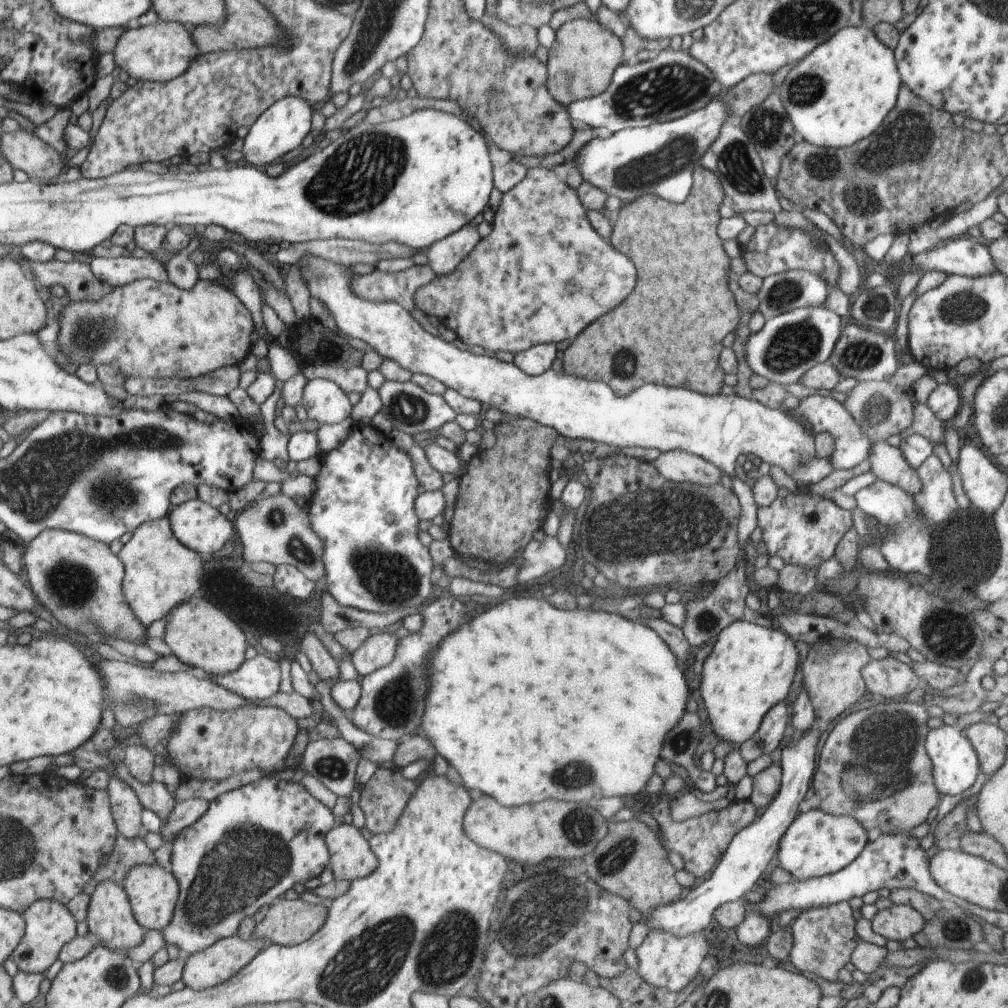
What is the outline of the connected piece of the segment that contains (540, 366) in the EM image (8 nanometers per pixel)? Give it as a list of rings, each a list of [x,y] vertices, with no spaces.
[[[540,344],[514,356],[516,364],[522,372],[528,375],[540,375],[553,367],[557,358],[557,344]]]

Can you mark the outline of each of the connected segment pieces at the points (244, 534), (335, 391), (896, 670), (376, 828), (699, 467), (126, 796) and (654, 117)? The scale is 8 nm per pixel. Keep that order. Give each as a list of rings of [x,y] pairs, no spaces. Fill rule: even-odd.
[[[282,494],[265,498],[261,496],[253,503],[244,505],[235,514],[236,533],[242,542],[242,558],[246,564],[262,560],[278,567],[280,564],[292,564],[304,572],[308,580],[315,584],[324,577],[324,542],[312,530],[310,511],[299,508],[293,499]]]
[[[322,378],[307,382],[299,405],[320,425],[342,423],[353,410],[347,393],[336,382]]]
[[[892,656],[882,660],[871,659],[862,668],[862,678],[868,695],[880,695],[884,698],[900,698],[919,686],[919,678],[911,666],[896,660]]]
[[[379,768],[369,782],[364,785],[364,790],[361,792],[359,806],[365,813],[365,826],[374,834],[392,831],[403,814],[408,800],[412,800],[412,796],[416,796],[418,783],[419,780],[404,778],[399,768]]]
[[[681,449],[661,453],[651,464],[661,476],[674,483],[693,483],[701,486],[721,483],[722,470],[718,466]]]
[[[110,774],[107,792],[111,793],[111,809],[114,812],[117,832],[124,834],[126,838],[134,838],[141,834],[142,806],[131,785],[122,777]]]
[[[662,50],[654,60],[616,68],[612,82],[598,96],[574,100],[567,107],[572,120],[588,127],[604,127],[612,133],[680,119],[718,98],[724,92],[712,72],[686,51]]]

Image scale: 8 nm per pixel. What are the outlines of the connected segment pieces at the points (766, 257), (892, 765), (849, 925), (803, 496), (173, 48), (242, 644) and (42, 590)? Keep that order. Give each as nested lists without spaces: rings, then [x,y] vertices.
[[[772,221],[766,226],[758,226],[750,241],[741,247],[746,268],[751,274],[756,274],[762,279],[788,270],[800,270],[801,272],[807,271],[812,272],[812,274],[820,274],[822,280],[828,282],[828,287],[831,288],[830,291],[838,286],[840,266],[834,254],[804,230],[792,230],[792,228],[776,226]]]
[[[884,700],[840,720],[826,738],[811,781],[816,796],[822,799],[821,810],[832,815],[852,816],[867,832],[876,832],[878,828],[882,835],[909,834],[926,822],[929,812],[941,802],[934,785],[932,762],[925,750],[928,718],[927,708],[916,702]]]
[[[848,901],[802,912],[790,924],[793,946],[789,960],[798,972],[810,971],[826,980],[839,982],[838,971],[851,961],[856,946],[861,942],[855,930],[856,922]]]
[[[802,490],[790,493],[786,498],[778,496],[768,507],[757,508],[757,526],[762,530],[762,543],[766,545],[769,556],[780,557],[785,565],[816,568],[818,571],[822,563],[835,556],[844,534],[853,528],[853,520],[850,511],[839,508],[832,500]]]
[[[160,19],[150,26],[126,29],[114,48],[114,62],[122,71],[128,72],[132,82],[169,82],[183,76],[199,54],[199,48],[186,25]]]
[[[198,595],[176,604],[170,610],[164,640],[180,662],[202,668],[210,676],[224,676],[239,670],[244,663],[244,652],[249,646],[242,630],[214,603],[210,604]]]
[[[48,528],[47,531],[40,532],[40,535],[26,546],[23,556],[24,575],[28,576],[32,589],[39,596],[45,616],[54,622],[59,632],[71,630],[80,632],[87,636],[89,641],[114,638],[114,640],[135,643],[146,638],[147,628],[135,616],[134,610],[127,604],[127,598],[123,596],[126,566],[123,560],[110,550],[108,544],[73,531]]]

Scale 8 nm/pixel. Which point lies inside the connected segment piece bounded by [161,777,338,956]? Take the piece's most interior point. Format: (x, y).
(283, 827)

